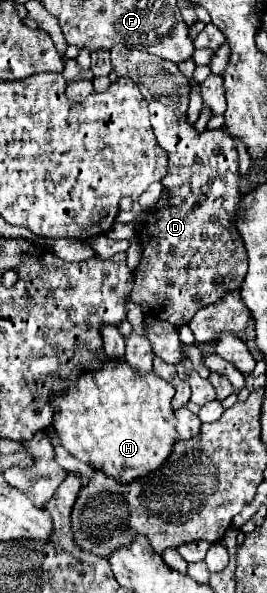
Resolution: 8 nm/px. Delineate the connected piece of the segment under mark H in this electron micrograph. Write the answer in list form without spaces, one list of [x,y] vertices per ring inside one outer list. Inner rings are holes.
[[[103,355],[103,369],[99,369],[93,375],[83,375],[77,379],[77,383],[67,389],[65,395],[53,399],[55,415],[53,415],[53,429],[57,431],[61,445],[79,461],[93,465],[97,471],[105,473],[107,477],[115,479],[117,483],[131,483],[135,479],[141,479],[159,467],[165,465],[169,459],[173,445],[177,443],[177,431],[175,431],[175,413],[171,399],[175,395],[175,389],[171,383],[163,381],[159,375],[151,373],[133,373],[127,363],[123,361],[109,361],[107,355]]]

